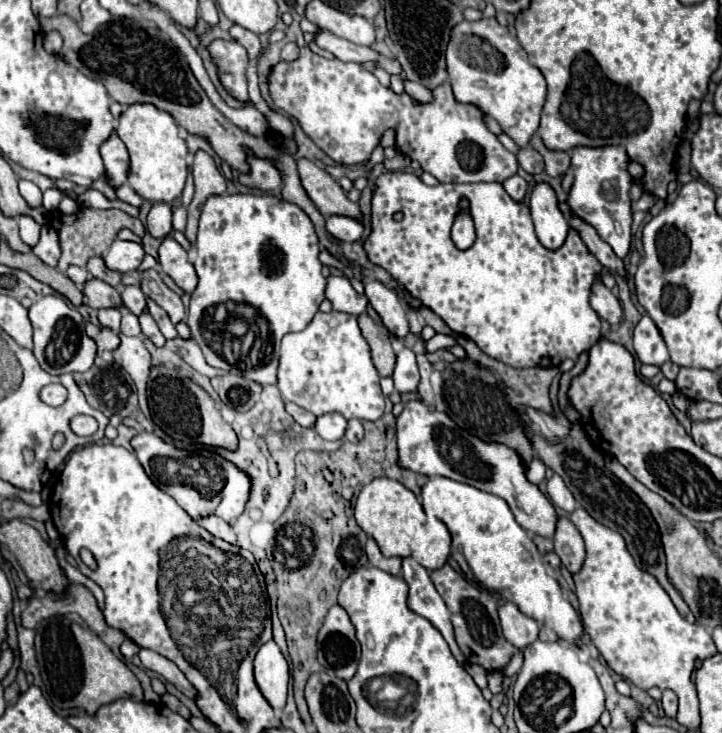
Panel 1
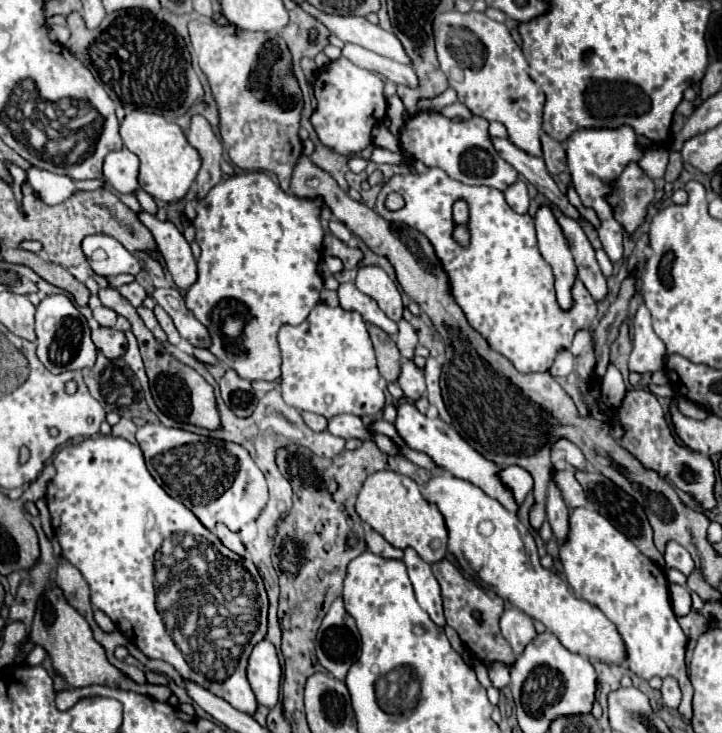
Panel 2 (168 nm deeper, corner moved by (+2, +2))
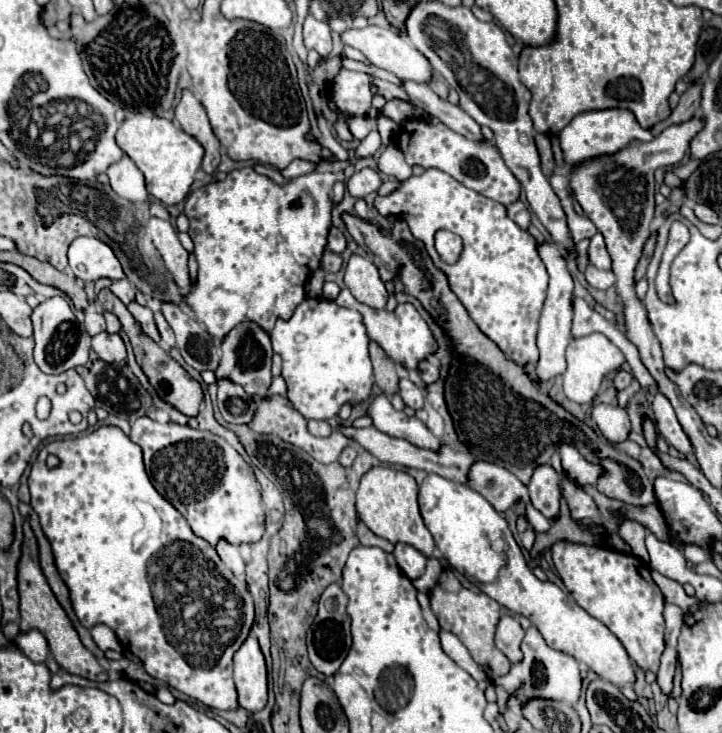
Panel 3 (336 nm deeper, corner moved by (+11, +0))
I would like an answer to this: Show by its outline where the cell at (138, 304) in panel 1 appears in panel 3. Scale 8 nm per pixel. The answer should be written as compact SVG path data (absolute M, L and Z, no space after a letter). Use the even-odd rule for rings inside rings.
M124 278L124 280L118 280L118 282L112 282L110 290L112 290L124 304L130 304L130 302L134 300L134 296L136 296L136 288L134 288L126 278Z

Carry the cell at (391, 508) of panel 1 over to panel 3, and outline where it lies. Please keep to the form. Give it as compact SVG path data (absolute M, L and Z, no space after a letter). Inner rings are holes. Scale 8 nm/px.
M376 466L368 470L362 480L360 488L356 492L356 510L360 520L380 538L390 540L392 544L404 542L420 550L426 558L432 556L434 552L434 538L430 530L426 528L420 508L418 508L418 486L414 478L406 472L392 470L388 466Z

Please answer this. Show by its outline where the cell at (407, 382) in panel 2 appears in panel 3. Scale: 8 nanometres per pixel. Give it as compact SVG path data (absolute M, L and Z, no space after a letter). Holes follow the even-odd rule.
M408 378L400 380L400 396L402 396L404 404L410 406L412 410L420 410L424 406L424 392Z

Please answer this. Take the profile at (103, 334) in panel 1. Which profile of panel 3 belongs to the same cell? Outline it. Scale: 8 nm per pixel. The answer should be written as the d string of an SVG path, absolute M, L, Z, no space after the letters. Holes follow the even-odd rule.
M100 332L92 336L92 350L104 360L104 362L122 362L126 358L124 342L118 334Z

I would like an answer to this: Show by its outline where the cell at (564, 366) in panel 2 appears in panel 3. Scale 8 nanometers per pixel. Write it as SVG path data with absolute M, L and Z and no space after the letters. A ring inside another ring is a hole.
M540 242L538 244L538 254L548 270L550 276L550 284L548 284L548 296L542 308L542 316L540 316L540 328L538 328L538 348L540 348L540 360L536 364L536 374L542 380L550 380L556 378L560 374L564 374L566 368L566 360L564 360L564 352L566 346L570 344L572 336L570 336L570 326L572 326L572 290L574 290L574 280L566 268L566 258L562 254L562 250L558 248L558 244L554 242Z

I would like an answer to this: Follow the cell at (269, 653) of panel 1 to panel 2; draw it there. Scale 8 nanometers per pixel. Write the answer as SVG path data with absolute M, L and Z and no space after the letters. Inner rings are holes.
M261 640L253 648L247 666L247 678L259 704L273 708L279 702L281 664L275 646L269 640Z

